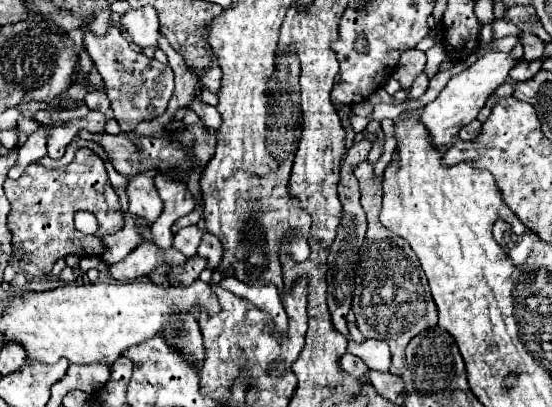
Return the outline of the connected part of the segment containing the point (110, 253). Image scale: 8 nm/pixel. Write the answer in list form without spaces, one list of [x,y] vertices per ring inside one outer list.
[[[125,215],[125,227],[113,235],[103,237],[105,243],[105,253],[101,255],[101,259],[111,265],[115,261],[123,261],[125,255],[129,255],[133,249],[137,249],[145,239],[137,233],[139,225],[149,225],[149,223],[141,223],[143,219],[135,217],[135,215]]]

